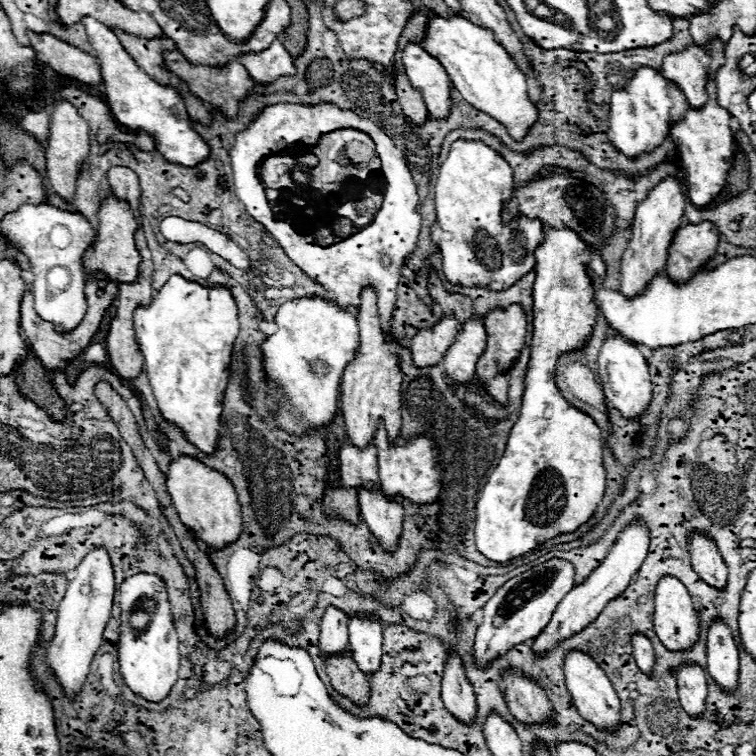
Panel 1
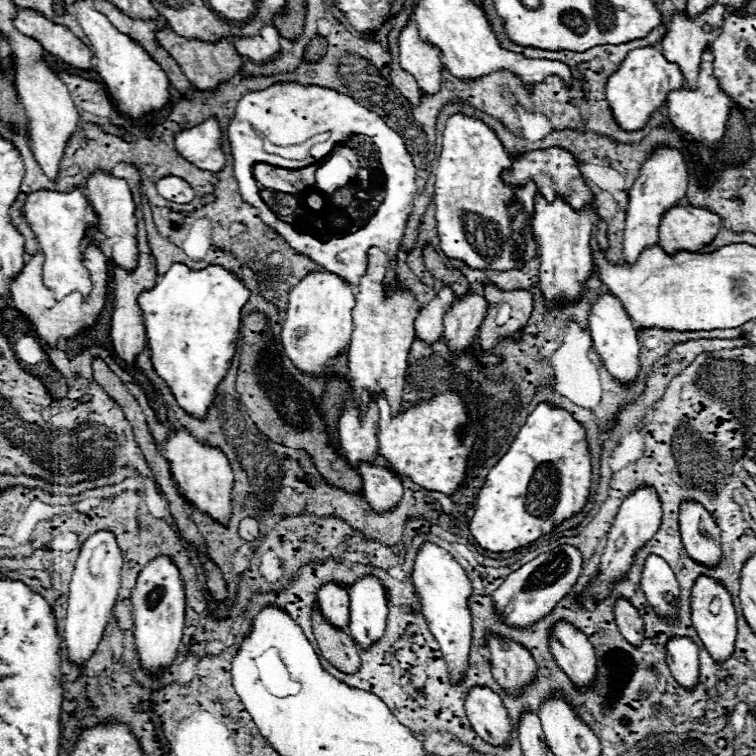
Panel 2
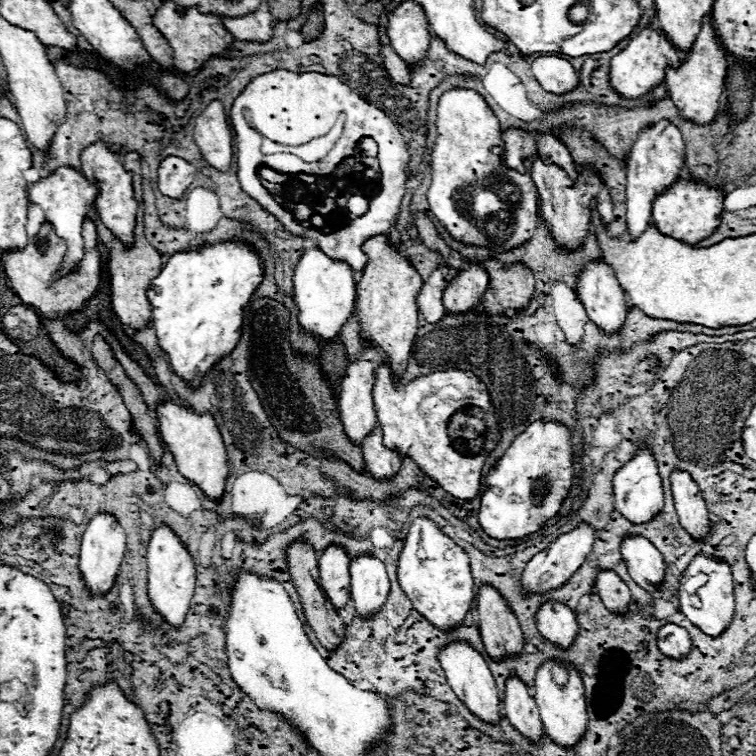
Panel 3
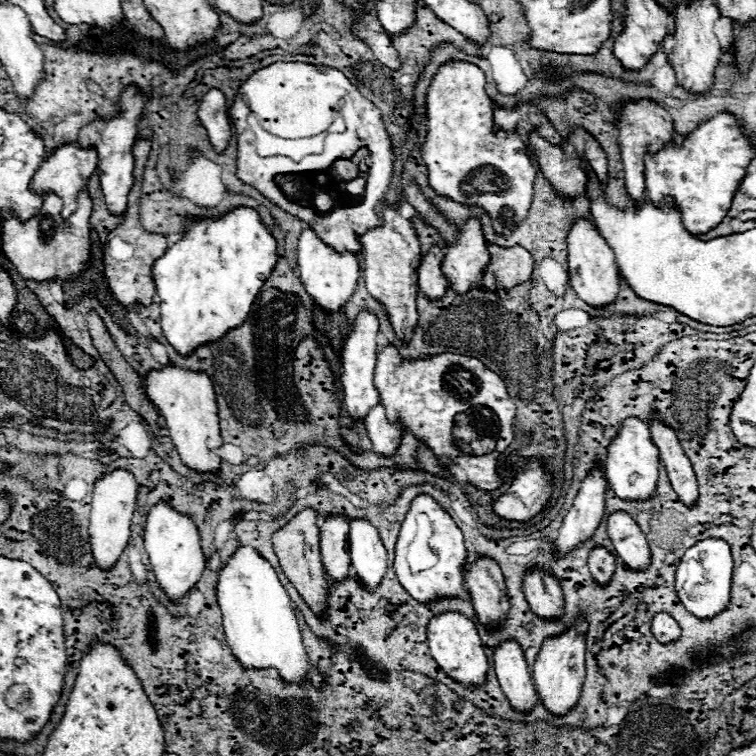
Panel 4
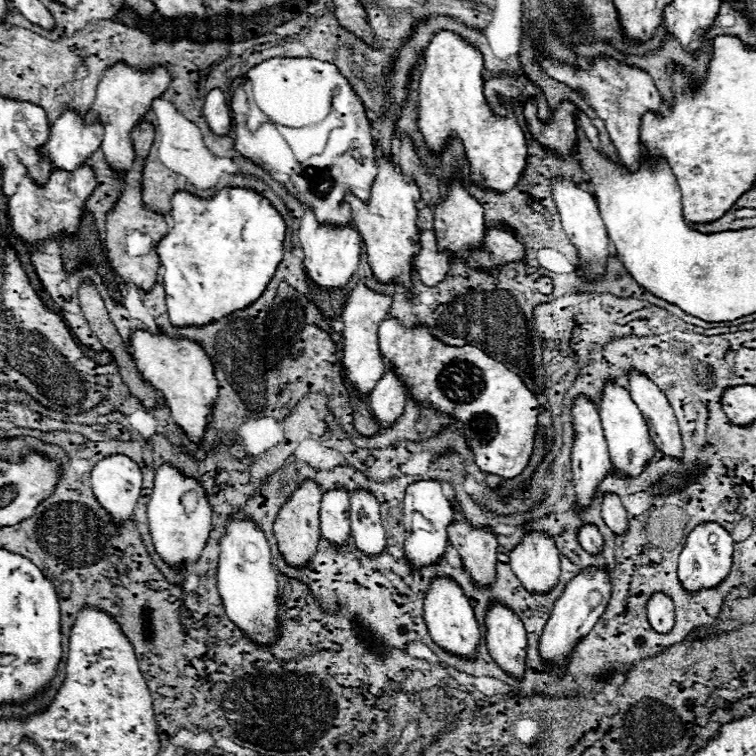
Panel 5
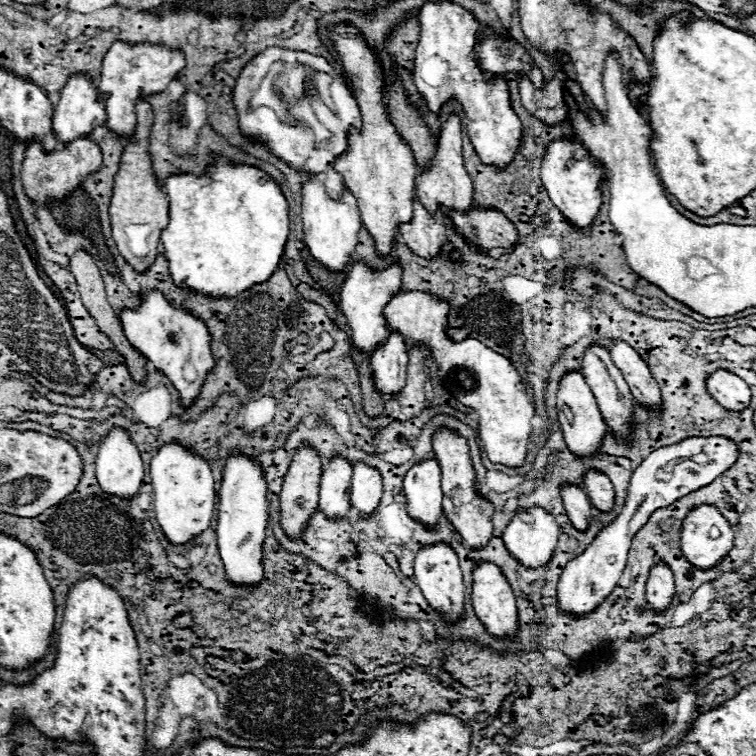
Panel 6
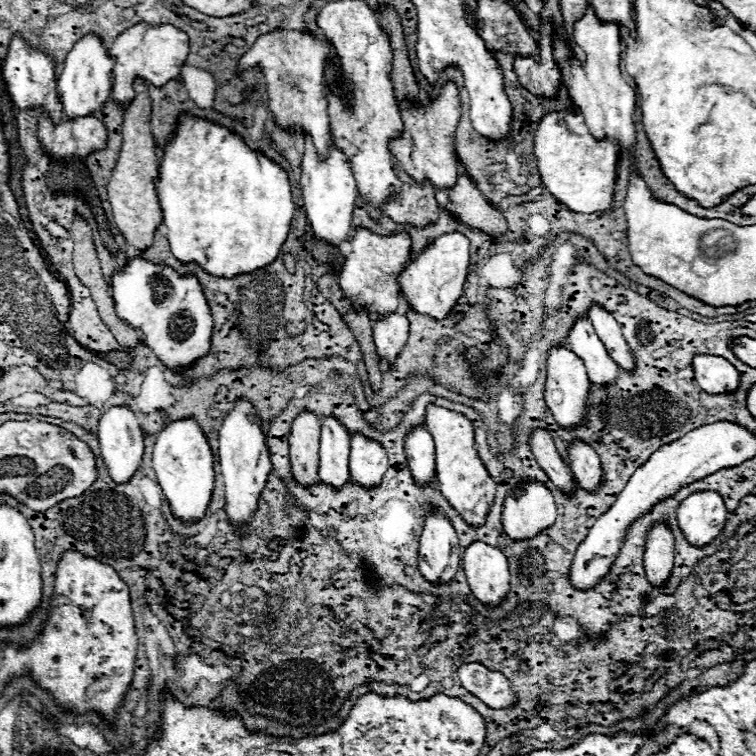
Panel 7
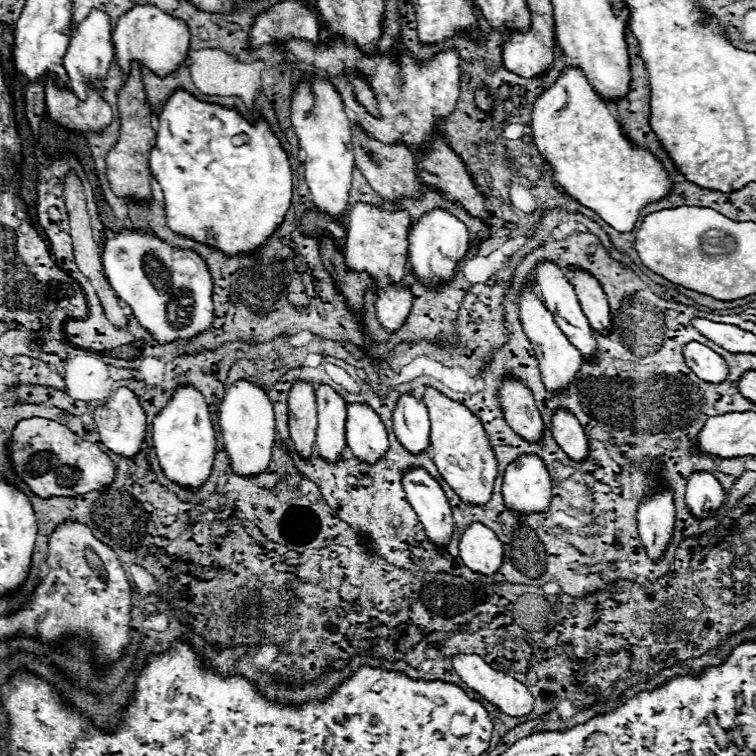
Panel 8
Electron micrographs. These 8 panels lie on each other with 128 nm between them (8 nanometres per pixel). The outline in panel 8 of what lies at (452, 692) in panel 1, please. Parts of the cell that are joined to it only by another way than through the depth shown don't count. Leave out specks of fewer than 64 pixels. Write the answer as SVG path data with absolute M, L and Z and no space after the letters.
M404 394L394 408L394 434L410 454L422 454L430 446L430 420L422 400Z

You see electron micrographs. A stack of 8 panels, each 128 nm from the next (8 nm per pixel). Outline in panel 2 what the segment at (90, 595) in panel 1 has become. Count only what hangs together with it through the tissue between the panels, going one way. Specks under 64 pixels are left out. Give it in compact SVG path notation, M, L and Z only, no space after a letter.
M96 532L82 544L68 590L68 610L64 618L64 636L62 636L70 662L78 666L86 664L86 660L96 652L104 636L120 590L120 570L122 570L122 554L112 532Z

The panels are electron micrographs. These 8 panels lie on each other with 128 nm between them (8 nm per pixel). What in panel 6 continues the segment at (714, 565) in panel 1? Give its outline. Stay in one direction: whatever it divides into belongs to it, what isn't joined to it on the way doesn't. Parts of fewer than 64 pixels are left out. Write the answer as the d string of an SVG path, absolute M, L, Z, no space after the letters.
M622 340L614 342L610 346L610 354L614 364L618 364L618 370L622 372L622 378L626 380L634 400L638 404L646 404L646 408L654 412L662 412L662 394L656 384L656 380L650 374L650 368L640 358L640 354L624 344Z

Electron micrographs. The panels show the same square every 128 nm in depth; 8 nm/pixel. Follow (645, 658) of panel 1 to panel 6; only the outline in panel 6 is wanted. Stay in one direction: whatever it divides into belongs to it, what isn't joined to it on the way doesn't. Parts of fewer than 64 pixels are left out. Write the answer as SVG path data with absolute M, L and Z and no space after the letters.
M562 486L560 496L564 500L564 508L568 512L570 522L578 532L586 532L588 522L592 518L590 514L590 500L578 486Z

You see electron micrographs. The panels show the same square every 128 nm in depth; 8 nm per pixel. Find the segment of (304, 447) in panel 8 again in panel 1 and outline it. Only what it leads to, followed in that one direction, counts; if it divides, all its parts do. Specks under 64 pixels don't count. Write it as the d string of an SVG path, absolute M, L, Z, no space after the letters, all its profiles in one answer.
M352 656L326 658L326 670L330 676L332 688L342 696L352 700L358 706L366 706L370 700L368 676L364 676Z

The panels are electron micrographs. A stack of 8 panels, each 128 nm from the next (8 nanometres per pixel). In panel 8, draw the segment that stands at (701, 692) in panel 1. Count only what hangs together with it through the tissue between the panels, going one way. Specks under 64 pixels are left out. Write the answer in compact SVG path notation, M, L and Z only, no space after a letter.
M658 492L652 498L644 498L638 510L638 534L640 534L640 542L648 554L650 560L658 560L666 546L670 544L672 536L674 536L674 500L672 500L672 492Z

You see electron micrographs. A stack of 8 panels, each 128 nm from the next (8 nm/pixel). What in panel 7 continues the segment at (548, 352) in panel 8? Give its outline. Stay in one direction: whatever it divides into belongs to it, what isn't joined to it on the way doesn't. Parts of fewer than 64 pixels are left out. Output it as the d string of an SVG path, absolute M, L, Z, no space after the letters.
M552 348L548 356L548 368L546 368L546 388L544 388L544 398L546 404L554 416L554 420L562 428L574 428L582 426L586 418L586 408L588 408L588 390L590 390L590 380L586 376L586 368L582 360L568 348Z

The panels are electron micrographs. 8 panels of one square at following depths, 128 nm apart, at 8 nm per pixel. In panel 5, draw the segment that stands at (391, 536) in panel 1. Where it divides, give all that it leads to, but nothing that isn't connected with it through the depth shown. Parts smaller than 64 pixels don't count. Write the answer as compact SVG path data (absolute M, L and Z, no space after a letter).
M386 372L372 390L368 406L370 412L374 412L374 420L378 420L380 428L392 428L394 420L398 420L398 416L404 412L404 402L406 396L402 384L394 372Z

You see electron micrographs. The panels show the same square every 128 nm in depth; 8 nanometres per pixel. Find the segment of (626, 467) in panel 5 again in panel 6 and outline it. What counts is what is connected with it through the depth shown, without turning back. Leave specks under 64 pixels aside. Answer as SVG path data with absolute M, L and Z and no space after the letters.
M592 346L584 360L582 360L582 368L584 368L584 376L586 382L590 384L590 390L594 392L596 400L598 400L598 408L602 408L602 418L606 422L606 426L610 428L610 432L622 440L626 440L632 432L632 416L634 416L634 402L632 402L632 394L628 390L628 384L624 382L620 370L614 366L610 354L606 348L600 346Z

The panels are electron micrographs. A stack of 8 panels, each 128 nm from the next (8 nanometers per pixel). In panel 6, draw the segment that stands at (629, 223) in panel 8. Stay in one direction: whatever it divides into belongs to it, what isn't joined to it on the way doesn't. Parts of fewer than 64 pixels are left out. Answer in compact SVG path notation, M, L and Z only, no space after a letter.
M558 140L548 146L540 166L540 180L552 204L570 224L580 230L586 230L594 224L602 206L602 192L598 188L602 182L602 170L594 166L594 162L588 158L588 152L578 140Z

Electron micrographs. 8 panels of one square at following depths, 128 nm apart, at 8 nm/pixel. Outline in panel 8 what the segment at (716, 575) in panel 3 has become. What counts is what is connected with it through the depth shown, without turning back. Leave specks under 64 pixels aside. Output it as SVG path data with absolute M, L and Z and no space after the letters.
M696 472L690 476L686 486L686 508L696 520L708 518L710 512L716 512L726 502L726 492L722 484L708 472Z

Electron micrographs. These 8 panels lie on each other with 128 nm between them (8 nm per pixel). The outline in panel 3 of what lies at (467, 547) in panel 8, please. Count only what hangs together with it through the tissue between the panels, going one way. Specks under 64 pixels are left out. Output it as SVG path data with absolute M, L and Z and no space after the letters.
M510 678L506 684L506 696L502 700L502 712L510 724L530 742L540 742L542 722L538 714L536 700L530 694L530 688L524 686L518 678Z

